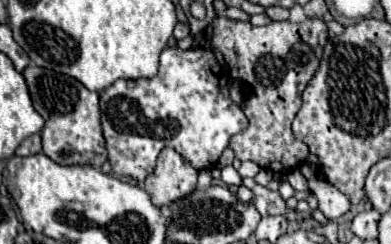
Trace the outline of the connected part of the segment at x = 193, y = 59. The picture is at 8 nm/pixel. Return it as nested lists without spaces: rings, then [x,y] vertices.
[[[168,45],[160,55],[160,69],[150,79],[120,79],[100,91],[102,129],[108,161],[116,175],[142,183],[164,147],[176,149],[194,169],[212,169],[230,139],[248,127],[242,109],[228,95],[228,75],[206,47],[182,51]]]

